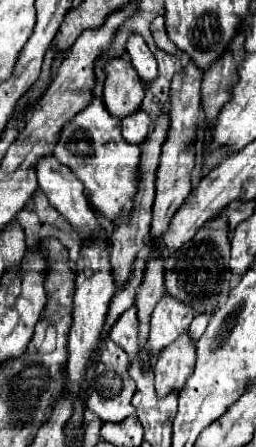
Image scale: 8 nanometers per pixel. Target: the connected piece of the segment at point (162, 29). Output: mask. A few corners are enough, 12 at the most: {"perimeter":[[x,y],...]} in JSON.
{"perimeter":[[164,16],[152,22],[152,36],[160,50],[178,54],[176,44],[168,38]]}

